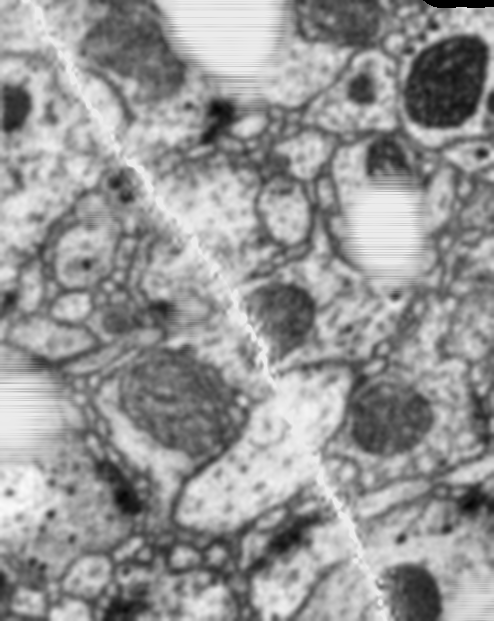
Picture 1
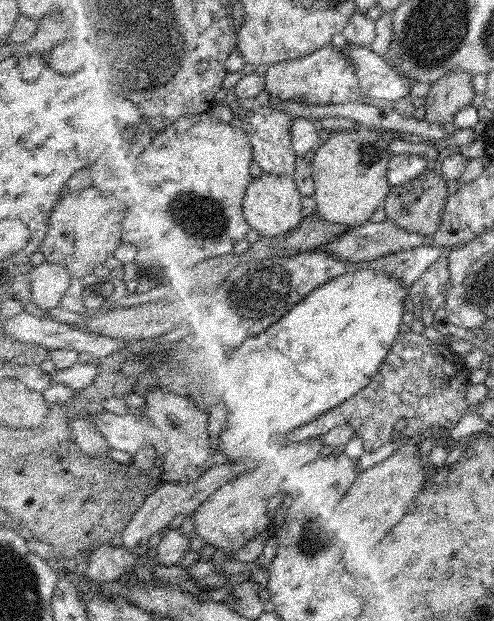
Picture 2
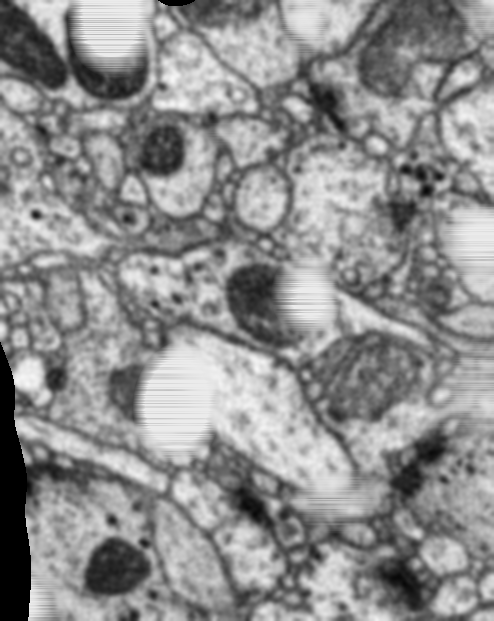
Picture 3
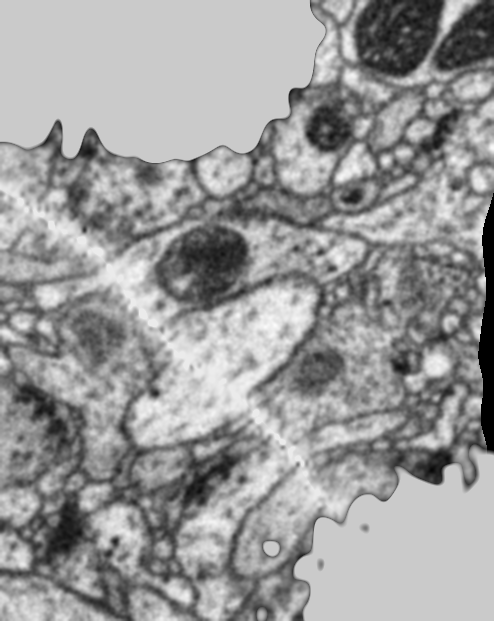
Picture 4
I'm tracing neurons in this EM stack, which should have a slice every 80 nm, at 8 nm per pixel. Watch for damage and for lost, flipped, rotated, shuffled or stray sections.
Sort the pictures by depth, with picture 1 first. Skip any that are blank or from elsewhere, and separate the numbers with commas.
1, 3, 4, 2

